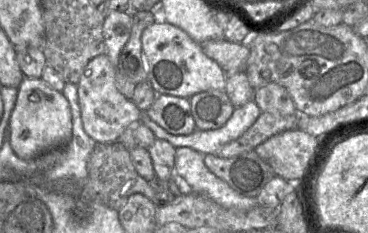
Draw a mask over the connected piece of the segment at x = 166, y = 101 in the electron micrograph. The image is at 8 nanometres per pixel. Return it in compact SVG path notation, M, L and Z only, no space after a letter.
M158 94L146 113L173 135L189 135L197 129L191 112L190 98Z

